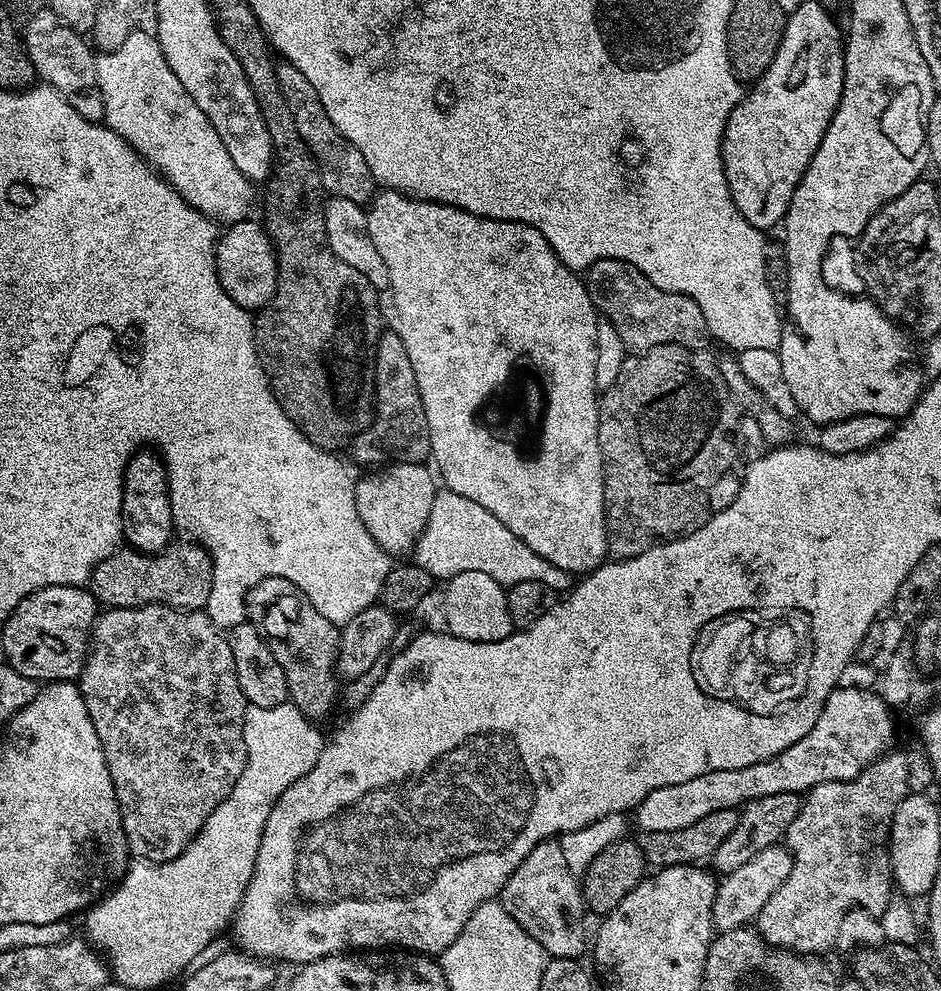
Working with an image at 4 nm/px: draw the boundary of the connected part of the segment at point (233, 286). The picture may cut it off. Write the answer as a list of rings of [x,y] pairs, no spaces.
[[[245,218],[236,224],[229,224],[219,233],[215,246],[216,277],[220,279],[220,291],[238,302],[240,308],[259,310],[268,304],[276,289],[276,251],[272,249],[272,242],[268,239],[263,223],[256,221],[255,224],[252,218]]]

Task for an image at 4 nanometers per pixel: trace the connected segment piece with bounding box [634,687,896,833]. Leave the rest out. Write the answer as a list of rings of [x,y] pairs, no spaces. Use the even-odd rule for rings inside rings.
[[[836,688],[826,698],[822,706],[822,714],[818,714],[818,722],[814,722],[814,730],[794,746],[782,750],[774,758],[766,762],[758,762],[754,766],[742,766],[742,770],[714,770],[710,774],[698,774],[698,778],[690,778],[690,782],[678,782],[678,786],[662,786],[646,798],[635,808],[634,817],[641,833],[657,832],[658,830],[682,830],[686,826],[694,826],[698,818],[706,818],[706,814],[714,814],[714,810],[737,810],[749,804],[754,798],[766,798],[766,794],[797,794],[807,793],[808,789],[824,780],[852,780],[863,768],[879,760],[889,751],[892,735],[896,728],[892,725],[893,709],[883,700],[879,691],[866,689]]]

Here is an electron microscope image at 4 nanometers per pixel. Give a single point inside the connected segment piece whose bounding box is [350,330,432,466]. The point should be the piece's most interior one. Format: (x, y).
(399, 434)

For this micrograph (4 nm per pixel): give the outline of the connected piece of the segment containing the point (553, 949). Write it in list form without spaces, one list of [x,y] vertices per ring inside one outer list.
[[[559,839],[544,840],[534,846],[534,850],[530,850],[530,854],[522,858],[518,870],[510,874],[498,899],[506,914],[510,914],[510,918],[514,918],[514,922],[518,922],[518,926],[522,926],[522,930],[526,930],[526,934],[530,934],[530,938],[534,938],[534,942],[538,942],[538,946],[542,946],[549,957],[574,960],[581,955],[579,952],[584,948],[584,916],[586,917],[584,893],[581,881],[570,870],[570,866],[566,866],[566,857],[562,855]]]

